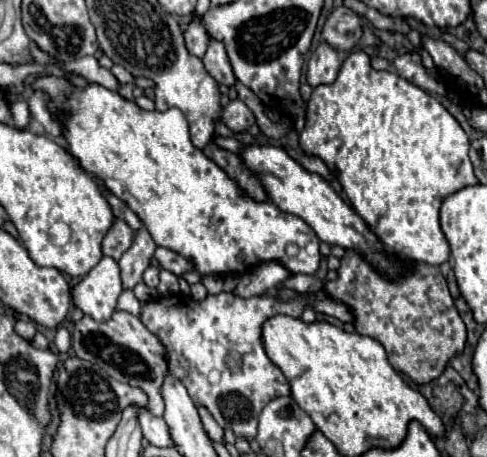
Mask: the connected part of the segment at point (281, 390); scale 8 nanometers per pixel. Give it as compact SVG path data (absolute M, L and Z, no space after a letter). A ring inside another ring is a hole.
M219 293L207 295L203 301L195 301L189 295L159 297L145 303L141 321L165 345L169 373L187 387L193 403L205 405L221 427L229 427L235 435L253 439L257 433L259 411L271 399L291 395L291 387L283 371L265 355L261 327L265 319L271 319L273 315L289 315L297 319L307 307L313 307L323 315L333 315L343 323L353 319L351 311L343 303L333 299L313 299L313 295L299 293L293 303L277 303L273 295L241 299L231 293ZM229 353L237 353L241 357L239 371L231 371L227 367Z

